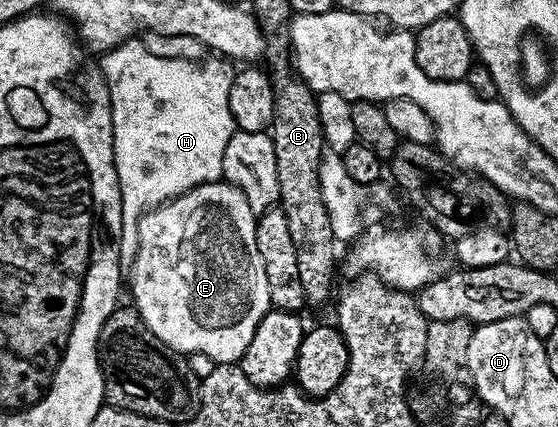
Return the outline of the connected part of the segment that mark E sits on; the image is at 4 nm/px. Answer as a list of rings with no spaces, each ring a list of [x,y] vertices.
[[[226,181],[206,183],[200,187],[189,189],[185,194],[177,196],[176,199],[170,199],[168,203],[163,203],[160,207],[146,211],[139,218],[139,248],[134,261],[129,264],[131,295],[135,298],[133,306],[145,321],[147,328],[158,339],[165,341],[165,345],[191,357],[212,359],[217,365],[220,363],[238,364],[239,359],[245,353],[245,349],[249,349],[249,341],[253,341],[253,333],[257,333],[257,325],[261,325],[261,317],[265,317],[267,312],[272,310],[271,298],[269,297],[269,277],[265,277],[265,261],[261,261],[261,252],[257,250],[256,218],[256,212],[249,209],[249,201],[245,201],[245,195],[241,193],[241,189],[237,189],[232,183]]]

